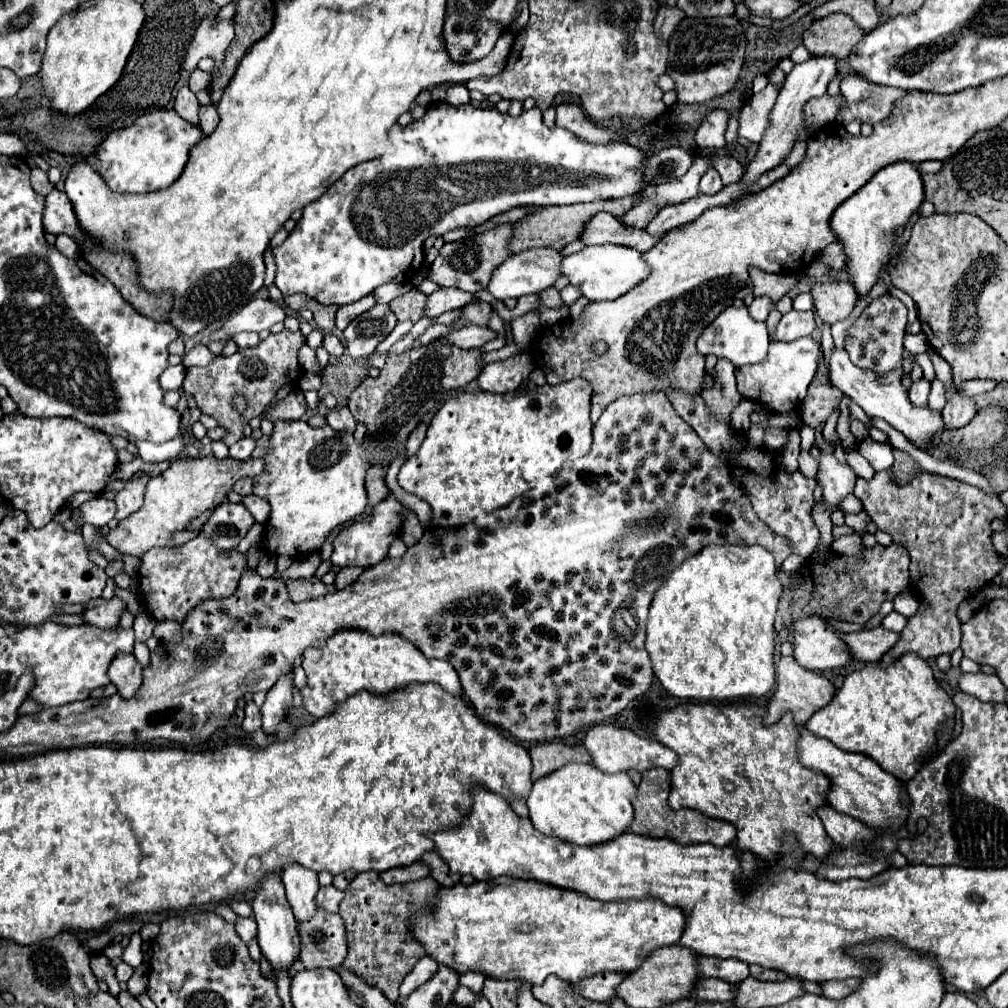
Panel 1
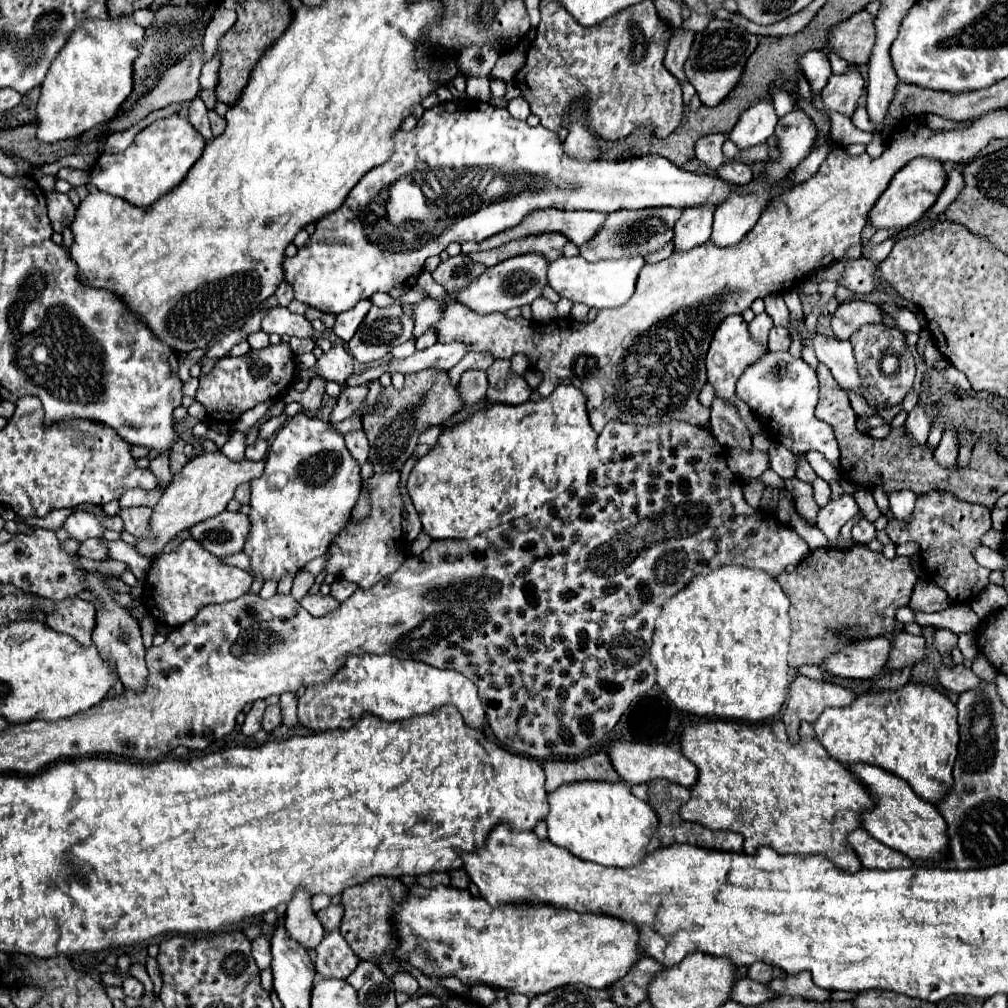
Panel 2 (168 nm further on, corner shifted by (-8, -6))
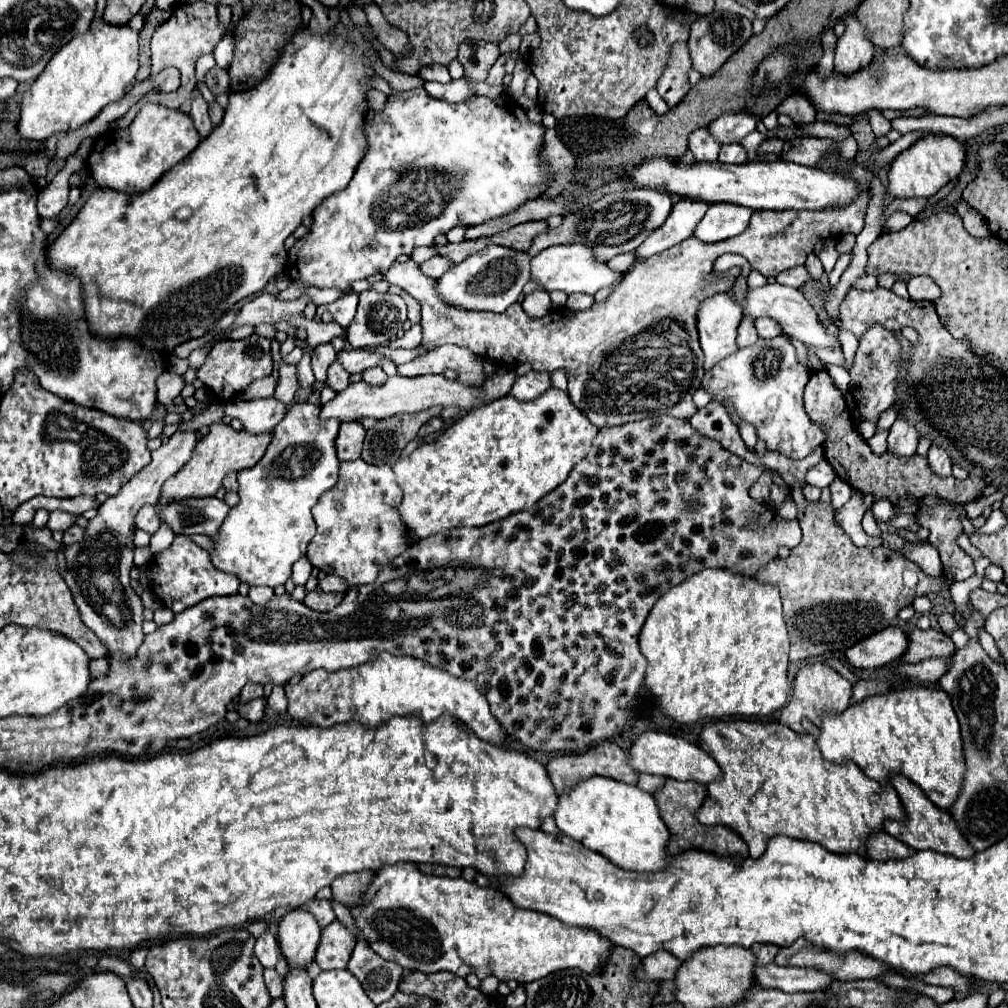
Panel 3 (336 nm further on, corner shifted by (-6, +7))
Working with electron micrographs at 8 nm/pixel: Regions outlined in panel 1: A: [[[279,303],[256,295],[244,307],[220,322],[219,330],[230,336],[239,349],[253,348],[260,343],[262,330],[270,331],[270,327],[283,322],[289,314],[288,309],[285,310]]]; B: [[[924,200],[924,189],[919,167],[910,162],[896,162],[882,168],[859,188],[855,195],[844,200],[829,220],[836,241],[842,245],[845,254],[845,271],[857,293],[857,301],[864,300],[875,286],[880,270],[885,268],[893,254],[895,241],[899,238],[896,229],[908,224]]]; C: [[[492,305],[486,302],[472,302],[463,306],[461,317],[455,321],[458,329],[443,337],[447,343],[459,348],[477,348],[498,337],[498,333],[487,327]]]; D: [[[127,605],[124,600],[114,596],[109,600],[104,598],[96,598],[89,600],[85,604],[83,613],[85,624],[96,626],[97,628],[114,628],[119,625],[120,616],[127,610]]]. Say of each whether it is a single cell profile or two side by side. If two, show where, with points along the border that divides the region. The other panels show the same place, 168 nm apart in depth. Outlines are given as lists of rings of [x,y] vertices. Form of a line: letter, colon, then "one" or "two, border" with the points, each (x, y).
A: two, border (258, 334), (251, 331), (239, 331), (231, 339)
B: one
C: two, border (459, 327), (469, 324), (478, 324), (486, 327)
D: one

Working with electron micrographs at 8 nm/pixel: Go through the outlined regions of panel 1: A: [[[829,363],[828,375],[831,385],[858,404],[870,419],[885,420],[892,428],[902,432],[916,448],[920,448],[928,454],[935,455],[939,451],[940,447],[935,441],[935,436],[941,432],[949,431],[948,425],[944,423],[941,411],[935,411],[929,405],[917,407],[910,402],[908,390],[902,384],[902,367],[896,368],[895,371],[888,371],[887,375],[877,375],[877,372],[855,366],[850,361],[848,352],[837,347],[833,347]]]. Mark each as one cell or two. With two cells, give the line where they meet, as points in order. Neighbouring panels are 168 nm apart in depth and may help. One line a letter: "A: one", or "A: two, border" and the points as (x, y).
A: one

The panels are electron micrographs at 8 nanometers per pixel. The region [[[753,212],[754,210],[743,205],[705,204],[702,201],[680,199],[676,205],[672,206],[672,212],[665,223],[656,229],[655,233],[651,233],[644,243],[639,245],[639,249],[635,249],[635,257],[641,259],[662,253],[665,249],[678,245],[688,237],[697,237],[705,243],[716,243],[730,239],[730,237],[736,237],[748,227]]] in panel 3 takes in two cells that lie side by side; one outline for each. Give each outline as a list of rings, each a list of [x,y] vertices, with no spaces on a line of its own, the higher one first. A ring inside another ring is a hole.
[[[680,199],[672,206],[672,212],[665,223],[656,229],[655,233],[651,233],[644,243],[639,245],[639,249],[635,249],[635,257],[641,259],[662,253],[688,237],[693,237],[694,230],[708,209],[709,204],[702,201]]]
[[[709,204],[709,209],[694,230],[694,236],[705,243],[736,237],[748,227],[754,210],[735,204]]]

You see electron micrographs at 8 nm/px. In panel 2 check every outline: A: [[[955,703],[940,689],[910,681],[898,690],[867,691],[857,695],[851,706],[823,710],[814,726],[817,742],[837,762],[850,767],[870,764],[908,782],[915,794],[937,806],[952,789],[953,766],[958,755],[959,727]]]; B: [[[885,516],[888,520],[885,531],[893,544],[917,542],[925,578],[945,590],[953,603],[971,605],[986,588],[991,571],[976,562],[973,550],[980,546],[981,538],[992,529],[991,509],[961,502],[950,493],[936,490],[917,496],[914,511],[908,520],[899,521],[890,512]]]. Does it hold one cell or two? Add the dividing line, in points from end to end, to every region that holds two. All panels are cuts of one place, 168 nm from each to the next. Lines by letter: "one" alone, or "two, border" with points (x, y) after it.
A: one
B: one

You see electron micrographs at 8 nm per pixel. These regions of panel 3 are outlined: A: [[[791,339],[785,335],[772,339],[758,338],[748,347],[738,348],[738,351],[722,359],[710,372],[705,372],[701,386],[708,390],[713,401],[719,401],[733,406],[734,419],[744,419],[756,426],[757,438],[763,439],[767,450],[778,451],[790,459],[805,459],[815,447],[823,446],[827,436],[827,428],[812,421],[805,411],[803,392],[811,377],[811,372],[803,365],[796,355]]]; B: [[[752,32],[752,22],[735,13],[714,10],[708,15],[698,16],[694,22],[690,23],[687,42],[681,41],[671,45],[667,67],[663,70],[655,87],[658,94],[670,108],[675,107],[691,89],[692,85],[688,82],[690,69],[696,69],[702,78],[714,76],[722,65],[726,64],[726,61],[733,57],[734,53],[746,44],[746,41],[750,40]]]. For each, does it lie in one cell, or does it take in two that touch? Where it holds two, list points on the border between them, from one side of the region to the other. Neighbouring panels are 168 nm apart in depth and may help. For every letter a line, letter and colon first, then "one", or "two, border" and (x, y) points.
A: one
B: two, border (687, 41), (689, 55), (693, 68)

